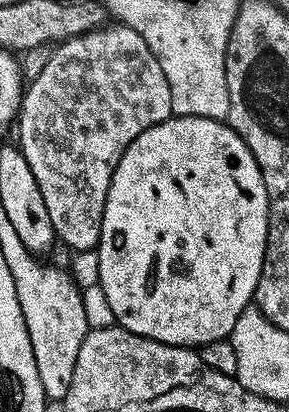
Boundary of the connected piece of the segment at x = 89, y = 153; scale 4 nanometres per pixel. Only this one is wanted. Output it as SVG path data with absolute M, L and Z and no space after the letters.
M103 25L97 31L57 44L51 50L48 65L29 80L16 120L17 146L22 148L28 169L36 176L36 185L40 185L57 242L71 247L74 253L97 248L108 189L128 145L132 145L144 129L152 129L152 125L160 125L174 115L168 77L164 77L164 69L160 69L160 61L156 61L144 37L131 27L110 26Z

